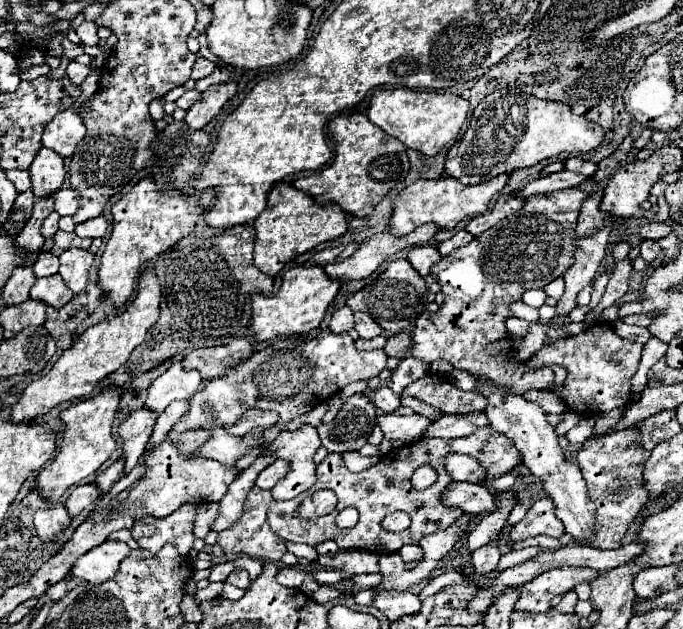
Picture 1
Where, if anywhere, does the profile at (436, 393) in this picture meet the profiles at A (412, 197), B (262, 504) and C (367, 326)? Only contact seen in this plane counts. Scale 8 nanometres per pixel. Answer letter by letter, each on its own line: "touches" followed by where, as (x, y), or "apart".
A: apart
B: apart
C: apart

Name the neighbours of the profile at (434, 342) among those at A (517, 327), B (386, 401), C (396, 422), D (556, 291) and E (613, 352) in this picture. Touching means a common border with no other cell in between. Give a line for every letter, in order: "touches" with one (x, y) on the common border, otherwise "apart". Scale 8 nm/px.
A: touches (505, 324)
B: apart
C: apart
D: touches (552, 279)
E: touches (535, 369)

